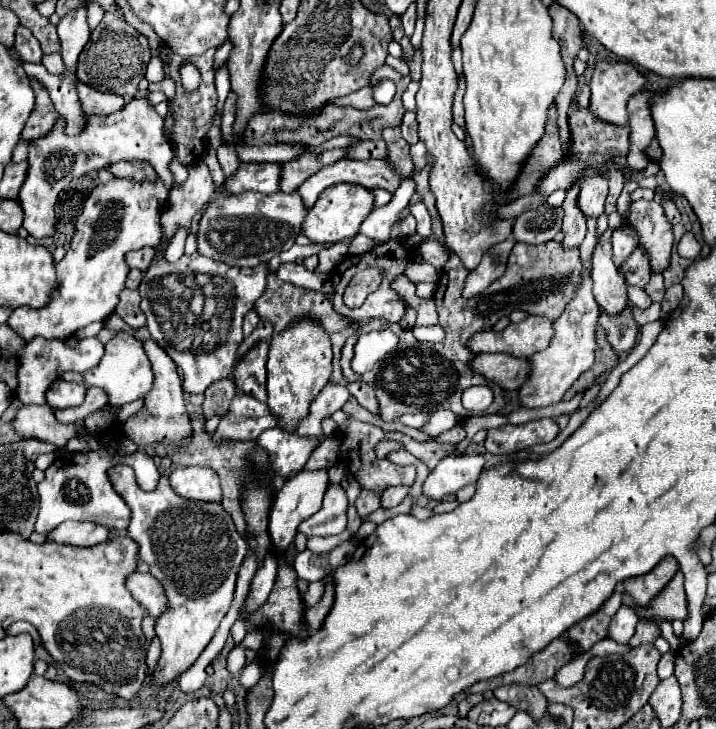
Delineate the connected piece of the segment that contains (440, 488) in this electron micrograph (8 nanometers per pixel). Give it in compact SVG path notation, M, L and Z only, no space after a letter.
M447 456L431 470L423 482L423 494L435 500L443 500L463 486L477 482L483 466L483 456Z

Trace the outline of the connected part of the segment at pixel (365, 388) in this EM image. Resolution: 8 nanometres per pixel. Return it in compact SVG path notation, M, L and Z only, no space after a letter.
M361 380L359 382L347 382L347 390L357 398L357 402L363 408L377 414L377 398L375 398L375 392L373 392L373 388L369 384L363 384Z

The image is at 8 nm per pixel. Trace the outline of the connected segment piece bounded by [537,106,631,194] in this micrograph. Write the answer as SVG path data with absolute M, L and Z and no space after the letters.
M581 108L571 112L569 116L569 126L571 126L571 134L573 134L573 146L571 146L571 156L563 160L561 166L557 166L555 170L551 170L539 184L537 192L541 194L551 194L557 188L567 190L573 180L583 173L585 168L598 166L600 173L605 173L607 169L607 158L613 156L627 156L629 152L629 128L627 126L615 126L615 124L603 124L603 120L595 120L595 116L591 116L591 108Z

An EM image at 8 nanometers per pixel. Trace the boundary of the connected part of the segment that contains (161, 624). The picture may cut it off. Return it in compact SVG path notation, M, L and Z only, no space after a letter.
M131 466L111 468L109 478L111 478L113 488L121 494L121 498L131 508L131 524L127 530L129 530L129 536L139 546L139 552L137 552L139 560L149 564L149 574L159 578L167 592L167 608L157 618L157 624L155 624L155 632L157 632L157 638L163 648L161 658L157 662L157 670L155 670L155 682L161 684L161 682L167 682L167 680L179 676L181 672L185 672L199 658L199 654L205 650L205 646L215 636L223 616L227 614L227 610L233 602L237 572L247 556L247 542L237 532L235 522L223 510L221 504L187 500L173 492L169 480L159 480L159 484L153 492L145 492L137 486Z

